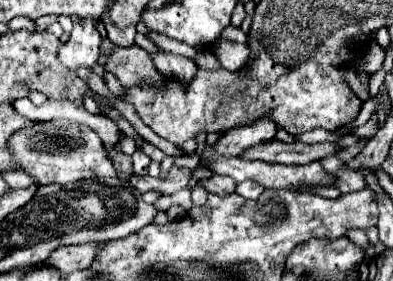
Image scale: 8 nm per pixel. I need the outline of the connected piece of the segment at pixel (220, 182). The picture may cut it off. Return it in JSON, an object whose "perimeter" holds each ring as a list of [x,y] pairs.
{"perimeter":[[[213,174],[213,176],[207,178],[207,180],[201,180],[201,184],[203,184],[209,192],[215,192],[215,194],[219,194],[219,196],[233,194],[233,192],[235,192],[235,186],[237,186],[237,182],[235,182],[233,178],[229,178],[229,176],[217,176],[217,174]]]}

